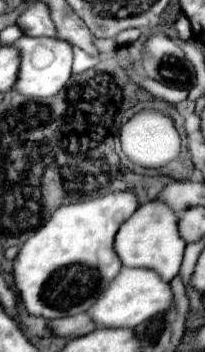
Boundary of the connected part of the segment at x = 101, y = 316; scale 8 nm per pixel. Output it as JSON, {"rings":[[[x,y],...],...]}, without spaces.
{"rings":[[[122,267],[120,273],[108,283],[108,287],[98,293],[98,299],[90,305],[86,313],[96,323],[96,327],[134,329],[134,325],[140,325],[142,321],[158,313],[164,313],[166,307],[170,307],[170,303],[170,285],[166,281],[160,281],[160,277],[154,271]]]}

